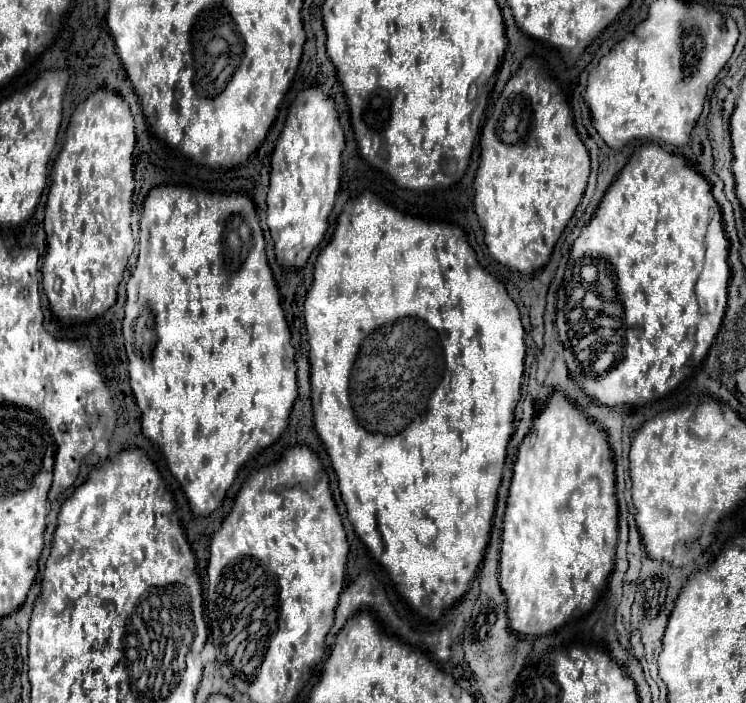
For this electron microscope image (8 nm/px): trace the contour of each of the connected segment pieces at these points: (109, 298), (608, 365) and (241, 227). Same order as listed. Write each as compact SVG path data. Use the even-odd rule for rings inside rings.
M106 89L92 93L72 115L66 131L66 143L54 163L52 185L46 201L46 255L40 269L42 289L58 321L84 323L100 317L116 303L118 285L122 281L128 257L135 248L130 229L135 193L134 143L134 119L130 105L116 93Z
M650 143L650 145L642 145L642 149L638 149L630 161L626 163L626 167L620 171L618 179L612 183L612 187L608 189L608 193L604 195L598 211L594 213L592 221L582 229L580 237L574 241L572 251L570 251L570 259L568 259L568 267L566 267L566 287L562 287L562 295L558 295L558 305L556 305L556 327L558 327L558 335L560 341L564 345L564 361L568 365L570 377L574 379L574 383L578 385L578 389L582 389L594 403L602 405L602 407L610 407L610 409L628 409L628 407L636 407L636 405L644 405L650 401L658 401L662 397L666 397L668 393L672 393L684 379L692 377L692 373L696 369L700 369L700 365L704 363L710 347L716 341L716 333L722 325L722 317L726 311L726 293L728 293L728 279L730 279L730 269L728 269L728 241L722 229L722 215L720 215L720 207L712 197L710 185L706 179L702 179L702 175L698 175L698 171L694 171L682 157L664 151L662 147ZM576 285L582 289L586 289L586 303L590 303L590 311L586 313L584 319L578 321L570 321L570 311L582 311L582 301L574 303L574 293L570 289L576 289ZM570 325L582 325L582 329L578 331L578 339L570 339Z
M168 185L154 187L144 199L142 221L140 221L140 255L138 255L136 269L126 285L126 291L128 291L128 301L126 301L126 315L122 321L122 333L126 339L130 385L134 391L136 405L142 411L142 433L150 441L158 443L158 447L162 449L172 475L178 479L184 495L188 497L192 513L210 515L224 503L230 485L234 483L238 471L246 465L246 461L256 457L262 449L272 445L284 433L284 429L288 427L292 405L298 395L290 329L280 305L280 295L272 271L266 261L264 235L258 225L256 207L250 201L250 197L242 193L232 193L232 195L206 193L190 187L168 187Z

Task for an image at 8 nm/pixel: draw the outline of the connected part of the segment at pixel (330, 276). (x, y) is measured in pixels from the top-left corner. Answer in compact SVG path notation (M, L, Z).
M364 193L348 201L338 219L332 241L318 255L314 281L308 291L304 309L310 343L308 359L314 427L330 451L328 455L338 477L342 501L348 509L348 519L358 537L366 543L368 551L390 573L390 579L398 587L396 591L408 601L408 605L414 611L426 615L430 621L438 621L444 609L452 607L468 593L490 539L496 493L506 461L506 447L514 433L514 407L520 399L520 383L524 375L526 345L518 307L508 297L504 285L478 265L476 255L458 225L430 223L408 217L386 205L380 197Z

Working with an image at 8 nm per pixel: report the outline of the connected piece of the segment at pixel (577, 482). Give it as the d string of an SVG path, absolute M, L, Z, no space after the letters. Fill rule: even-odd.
M552 393L544 409L536 415L534 425L526 439L522 441L518 449L518 457L514 463L514 475L510 483L510 495L508 495L508 505L504 513L504 525L502 525L502 547L500 547L500 587L506 595L506 615L508 615L508 625L514 633L526 635L526 637L542 637L548 635L560 627L564 627L568 621L574 617L586 615L592 611L592 607L598 603L600 593L604 591L610 573L614 571L614 559L616 559L616 543L618 543L618 501L616 501L616 475L614 475L614 459L612 459L612 449L608 445L606 433L598 429L592 421L584 417L580 409L574 407L572 401L568 401L566 395L562 393Z

